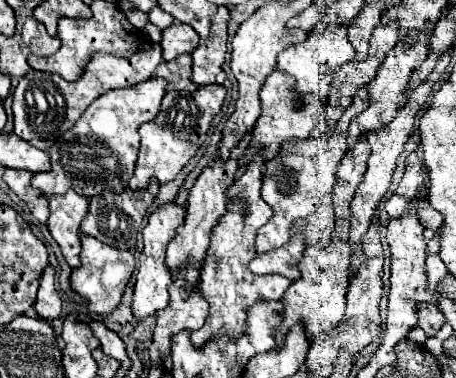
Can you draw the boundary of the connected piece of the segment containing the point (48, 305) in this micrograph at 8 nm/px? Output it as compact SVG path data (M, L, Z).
M46 266L34 308L36 308L36 312L40 312L40 318L44 318L44 320L58 320L60 318L60 306L62 306L62 302L58 298L56 288L54 288L54 268Z

